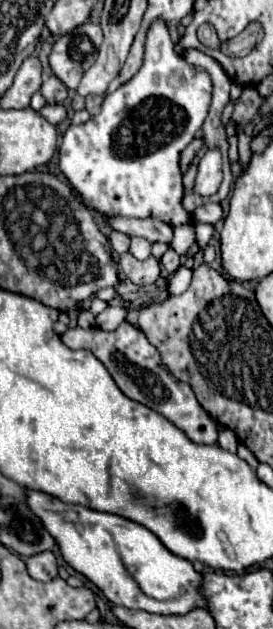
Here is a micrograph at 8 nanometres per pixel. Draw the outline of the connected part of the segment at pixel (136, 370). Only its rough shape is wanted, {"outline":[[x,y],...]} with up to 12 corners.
{"outline":[[124,321],[74,327],[70,349],[92,351],[124,395],[194,443],[216,443],[212,417]]}

